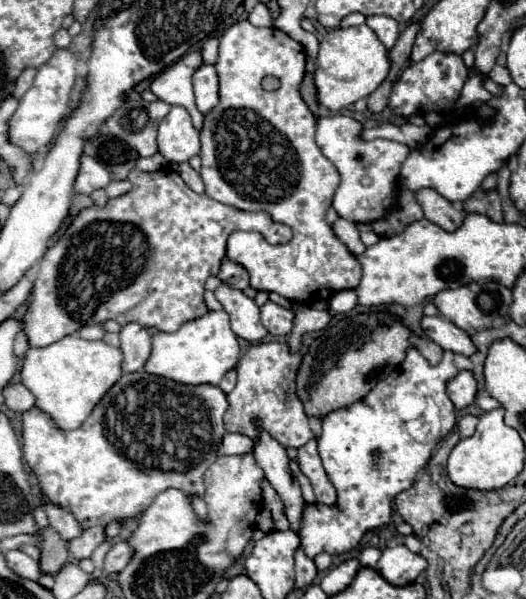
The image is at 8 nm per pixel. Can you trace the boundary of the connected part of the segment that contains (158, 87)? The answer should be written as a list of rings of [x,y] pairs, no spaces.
[[[193,51],[183,55],[181,59],[177,59],[171,67],[167,67],[165,71],[157,73],[151,79],[151,93],[155,93],[155,97],[159,97],[161,101],[169,103],[169,105],[181,105],[189,111],[193,125],[199,129],[203,123],[203,113],[197,109],[195,105],[195,95],[193,95],[193,87],[191,87],[191,75],[193,71],[203,63],[201,53]]]

